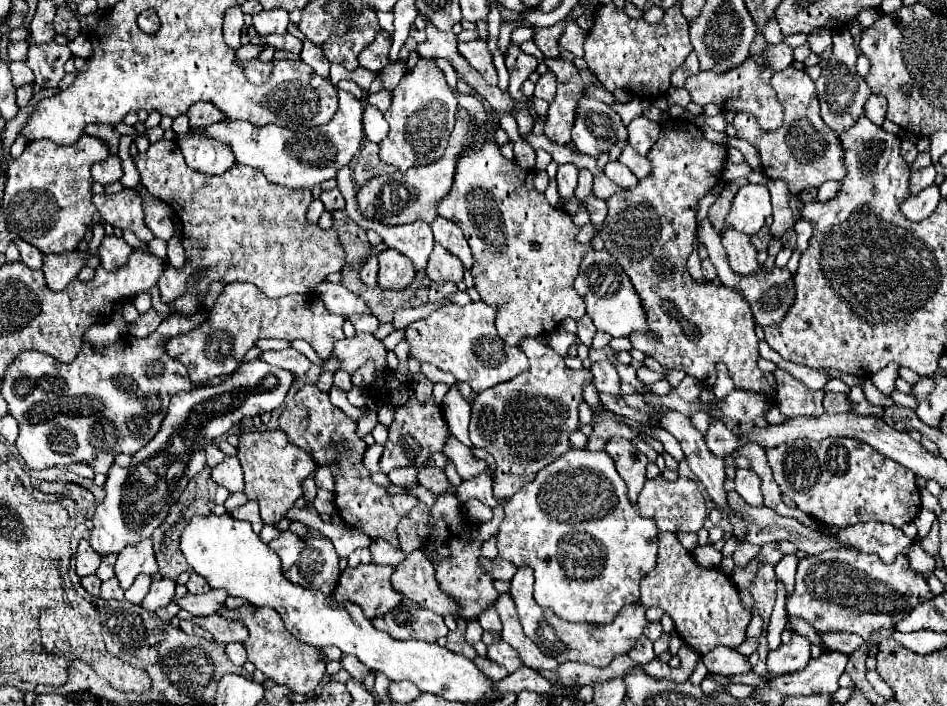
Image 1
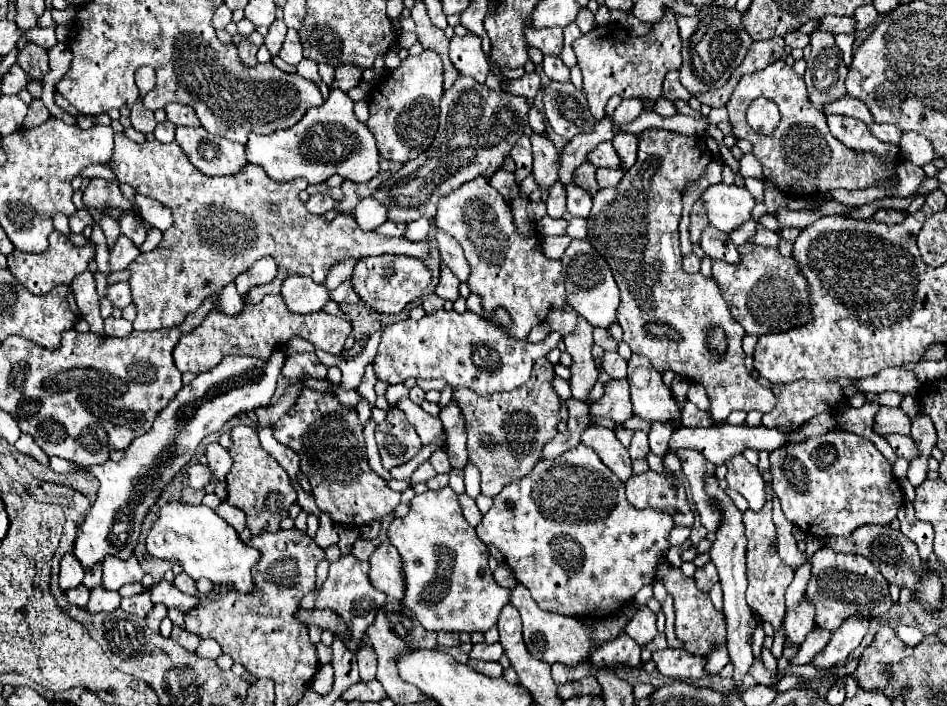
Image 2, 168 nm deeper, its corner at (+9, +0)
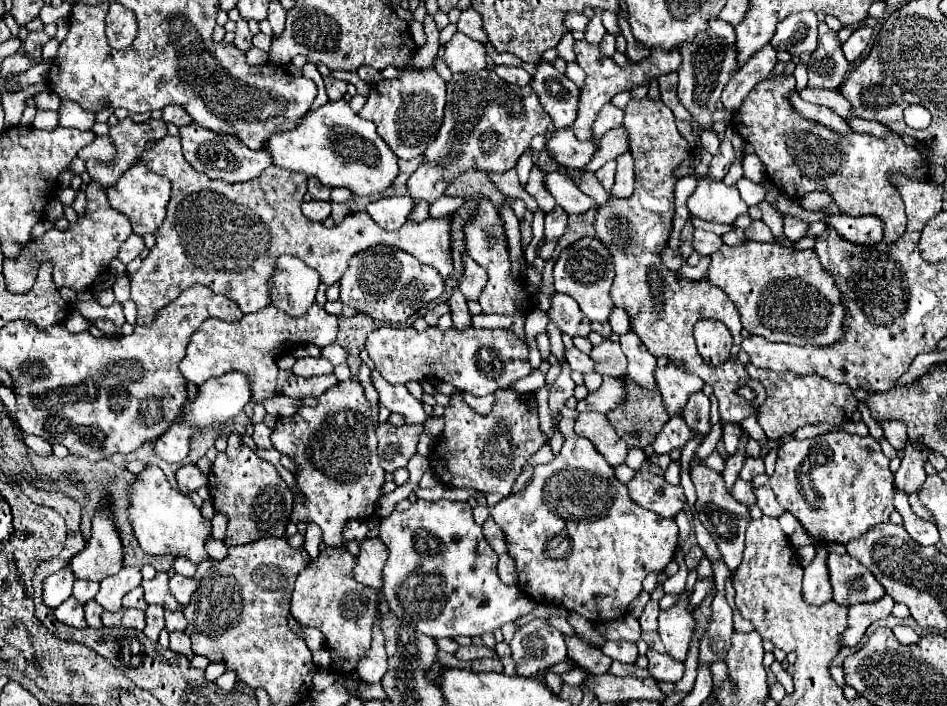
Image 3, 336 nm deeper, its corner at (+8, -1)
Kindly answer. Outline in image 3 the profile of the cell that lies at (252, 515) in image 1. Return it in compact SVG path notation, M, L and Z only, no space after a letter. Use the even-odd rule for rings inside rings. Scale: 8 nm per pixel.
M215 513L215 517L211 519L211 525L213 525L213 539L223 539L227 531L227 515Z

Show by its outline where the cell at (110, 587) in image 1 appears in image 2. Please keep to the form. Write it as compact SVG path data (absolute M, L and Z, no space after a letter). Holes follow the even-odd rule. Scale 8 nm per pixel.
M100 586L90 590L90 602L86 606L86 610L90 614L100 614L100 612L114 612L118 608L120 602L120 594L118 592L108 592L102 590Z

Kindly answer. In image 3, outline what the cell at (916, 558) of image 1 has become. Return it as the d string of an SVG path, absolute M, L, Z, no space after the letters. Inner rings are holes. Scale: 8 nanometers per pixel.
M885 595L883 599L879 599L875 603L851 605L849 615L847 615L847 629L839 635L841 647L855 647L861 641L865 629L871 623L885 619L893 611L893 605L895 605L895 601L891 599L891 595Z

